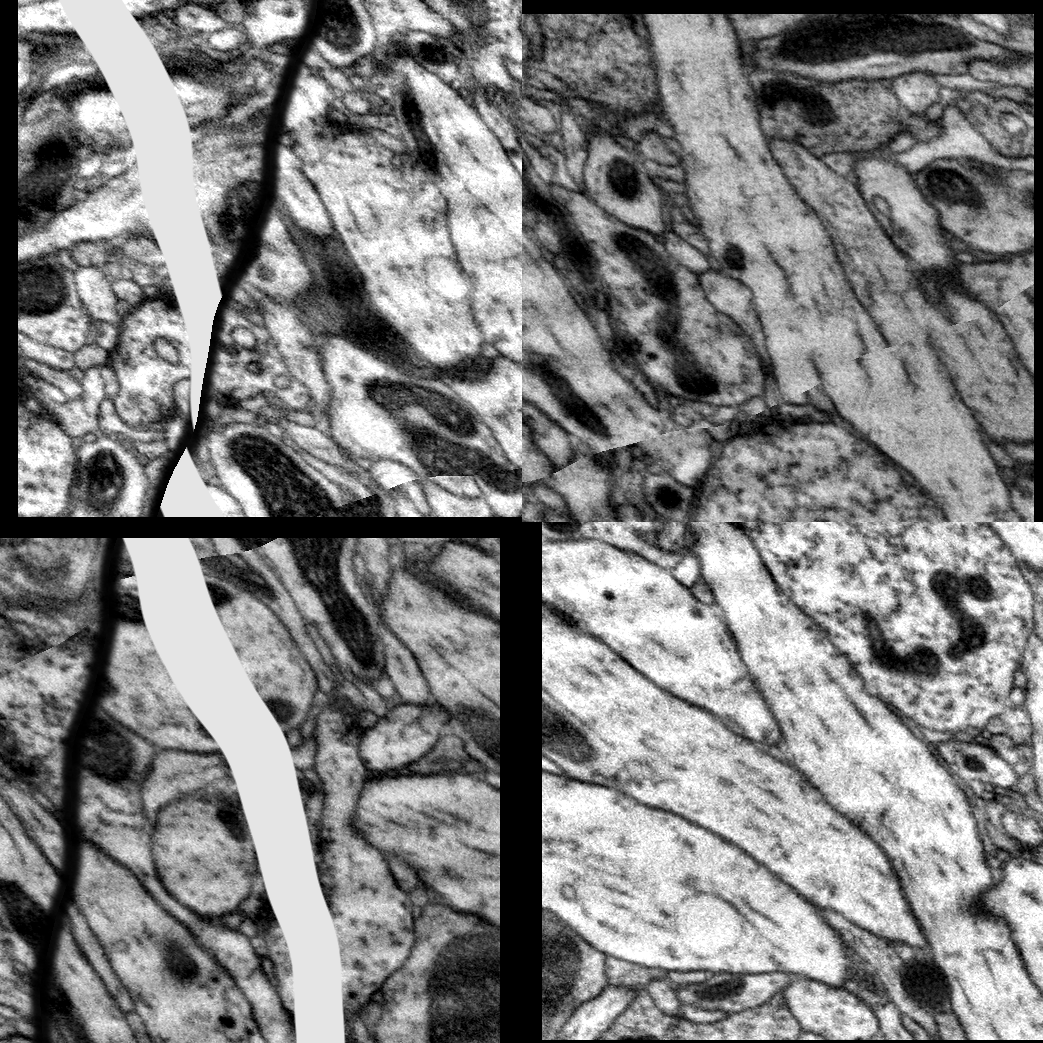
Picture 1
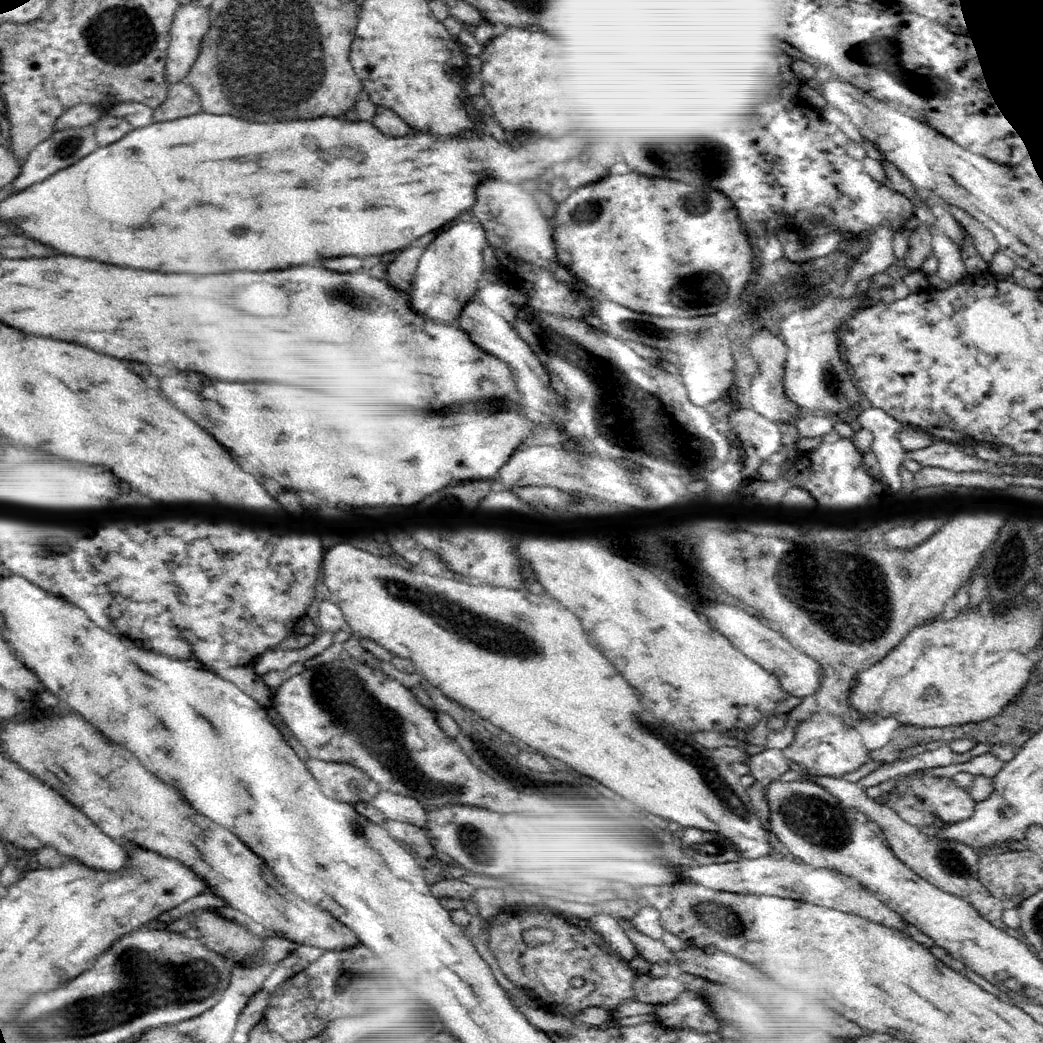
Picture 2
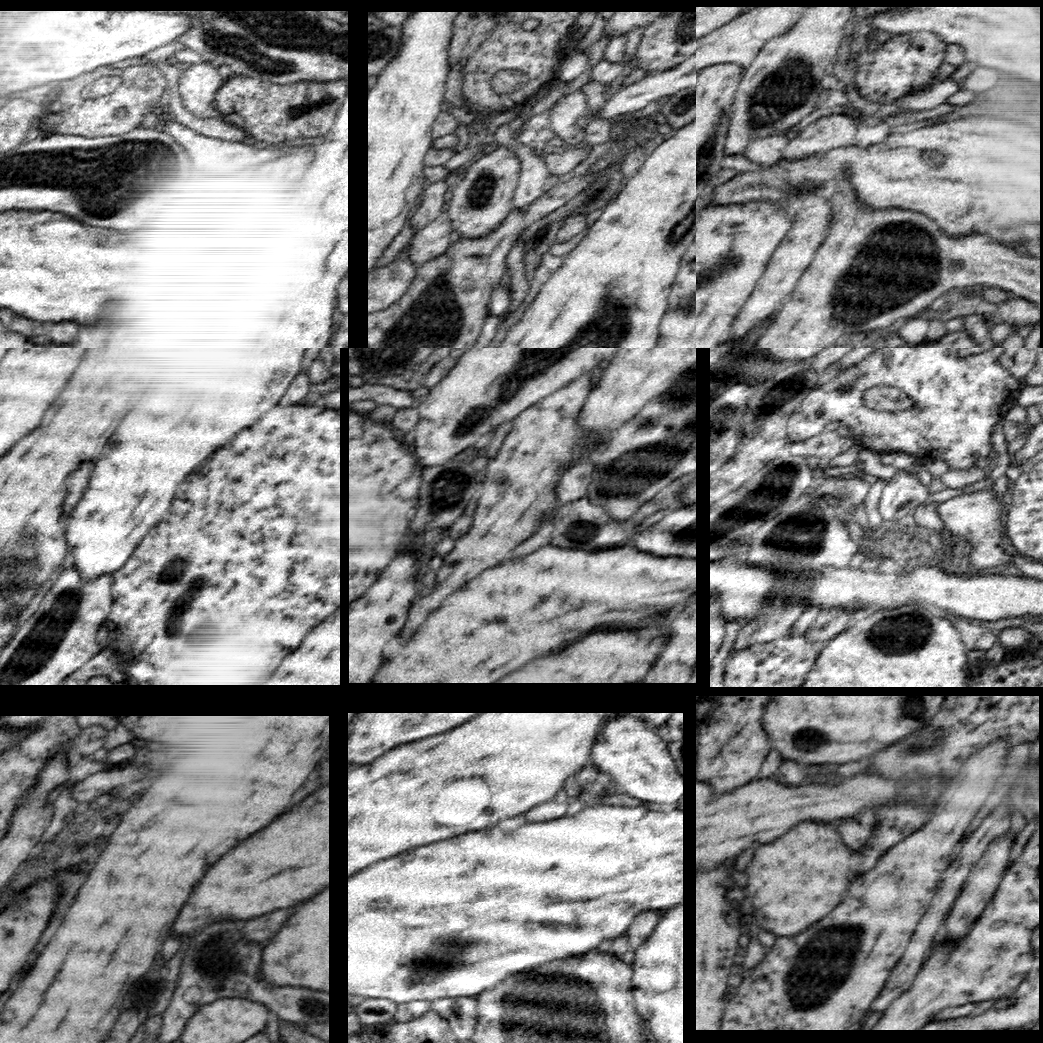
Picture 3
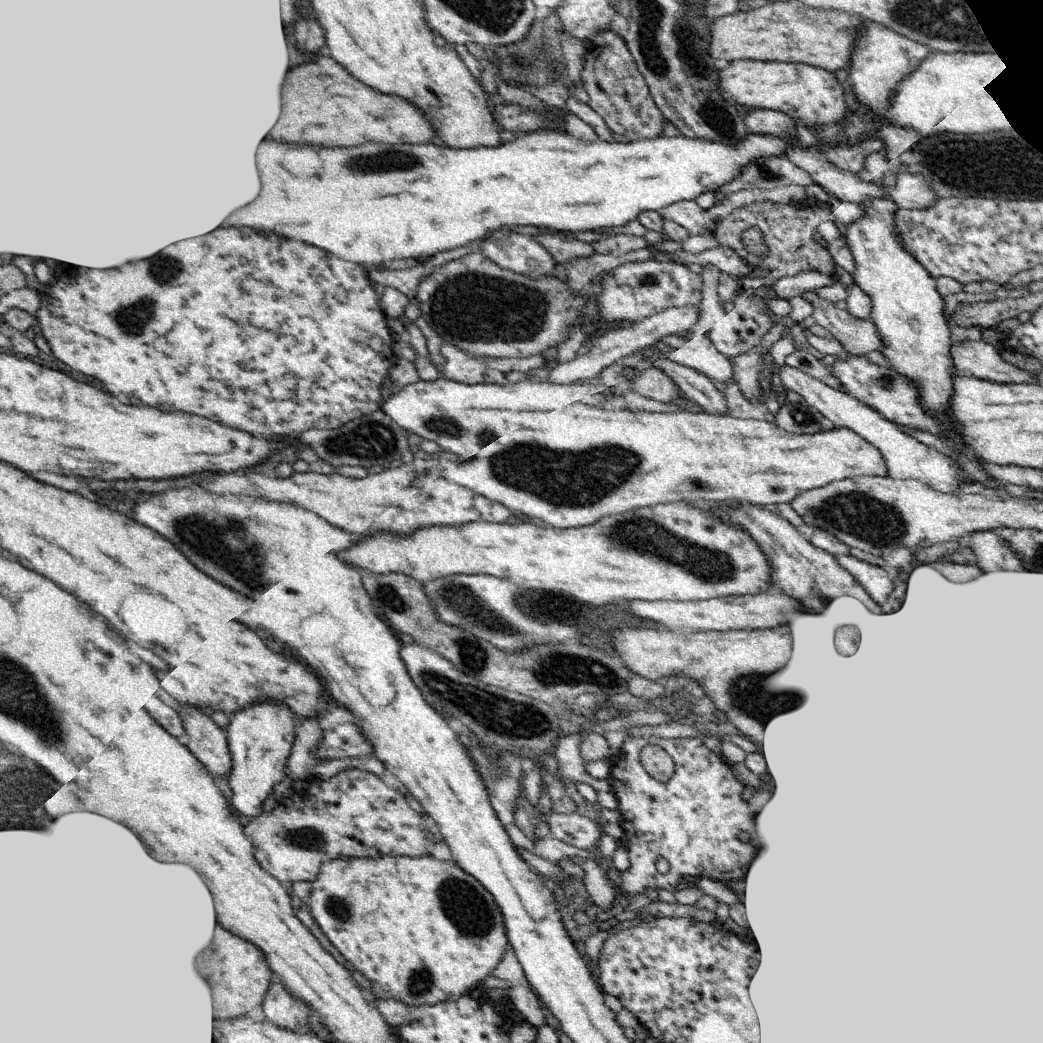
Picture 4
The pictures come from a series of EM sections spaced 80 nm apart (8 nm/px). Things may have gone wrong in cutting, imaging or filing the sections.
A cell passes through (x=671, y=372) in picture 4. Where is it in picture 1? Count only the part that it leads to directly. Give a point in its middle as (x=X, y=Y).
(x=685, y=345)

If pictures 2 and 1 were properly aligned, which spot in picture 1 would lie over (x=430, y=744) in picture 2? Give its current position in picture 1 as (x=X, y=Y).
(x=618, y=284)

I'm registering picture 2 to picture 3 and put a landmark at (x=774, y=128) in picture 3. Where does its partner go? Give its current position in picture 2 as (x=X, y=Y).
(x=799, y=783)

